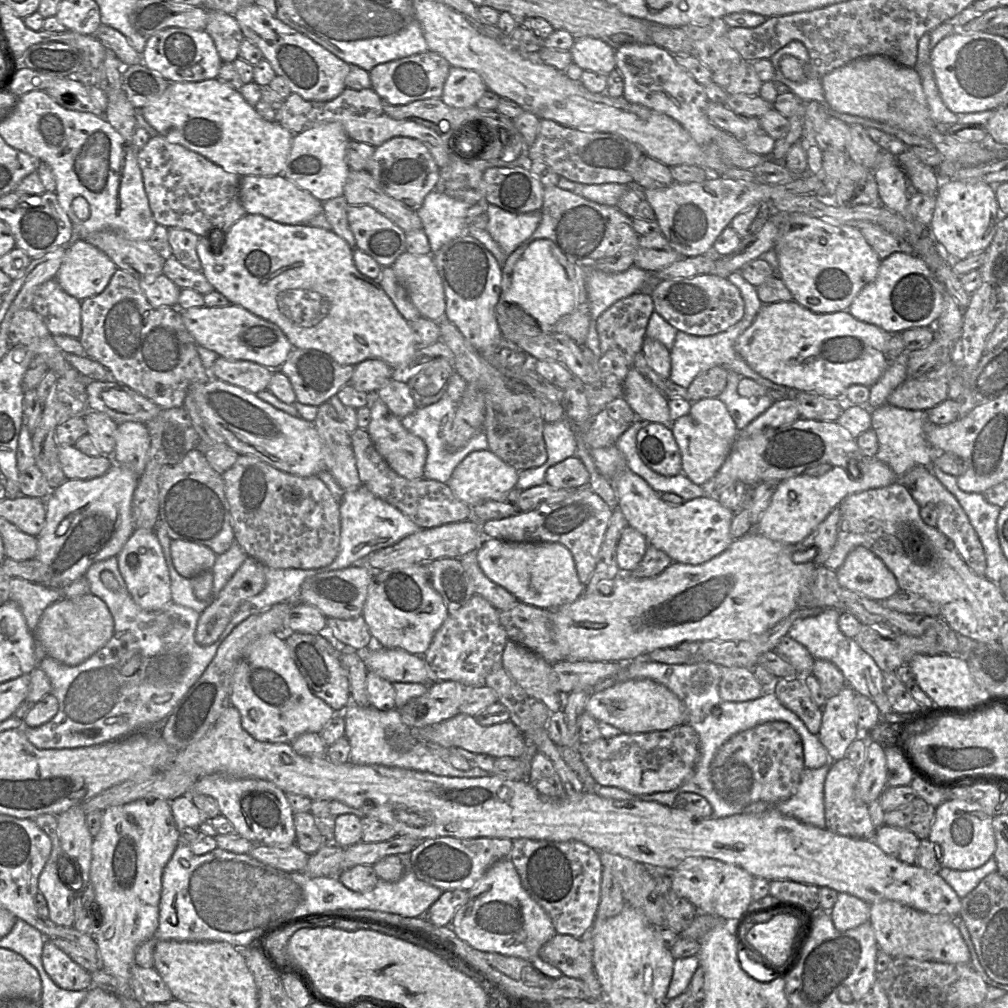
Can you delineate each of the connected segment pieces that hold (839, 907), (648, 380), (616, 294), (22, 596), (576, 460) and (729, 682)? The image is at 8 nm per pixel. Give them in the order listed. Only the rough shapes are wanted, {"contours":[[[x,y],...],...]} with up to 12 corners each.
{"contours":[[[838,893],[829,911],[835,928],[869,922],[870,904]],[[643,352],[623,397],[640,420],[670,426],[664,379]],[[632,266],[587,278],[590,325],[585,346],[602,355],[597,323],[621,299],[651,293],[656,272]],[[11,579],[34,636],[43,611],[63,597],[61,588]],[[579,457],[551,466],[545,483],[559,489],[588,487]],[[726,667],[720,696],[730,702],[759,698],[765,687],[753,669]]]}

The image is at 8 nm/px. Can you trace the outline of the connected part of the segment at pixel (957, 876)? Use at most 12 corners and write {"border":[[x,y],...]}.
{"border":[[994,857],[983,866],[960,871],[943,867],[939,875],[962,899],[990,873]]}

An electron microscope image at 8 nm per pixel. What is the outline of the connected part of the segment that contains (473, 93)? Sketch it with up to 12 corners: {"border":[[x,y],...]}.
{"border":[[450,66],[441,99],[477,105],[487,89],[476,72]]}

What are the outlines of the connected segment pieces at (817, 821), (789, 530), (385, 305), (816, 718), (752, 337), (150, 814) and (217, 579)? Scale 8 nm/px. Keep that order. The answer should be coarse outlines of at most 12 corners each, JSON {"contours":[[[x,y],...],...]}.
{"contours":[[[832,764],[805,768],[795,794],[775,807],[826,828],[824,784]],[[875,457],[781,481],[758,531],[798,544],[850,494],[898,480]],[[246,214],[201,271],[294,348],[407,372],[410,323],[332,230]],[[803,677],[779,679],[775,694],[819,734],[822,709]],[[763,305],[735,349],[753,371],[842,400],[889,365],[849,311]],[[170,803],[103,811],[90,882],[104,968],[130,986],[180,842]],[[235,542],[216,556],[212,568],[214,600],[248,557]]]}

